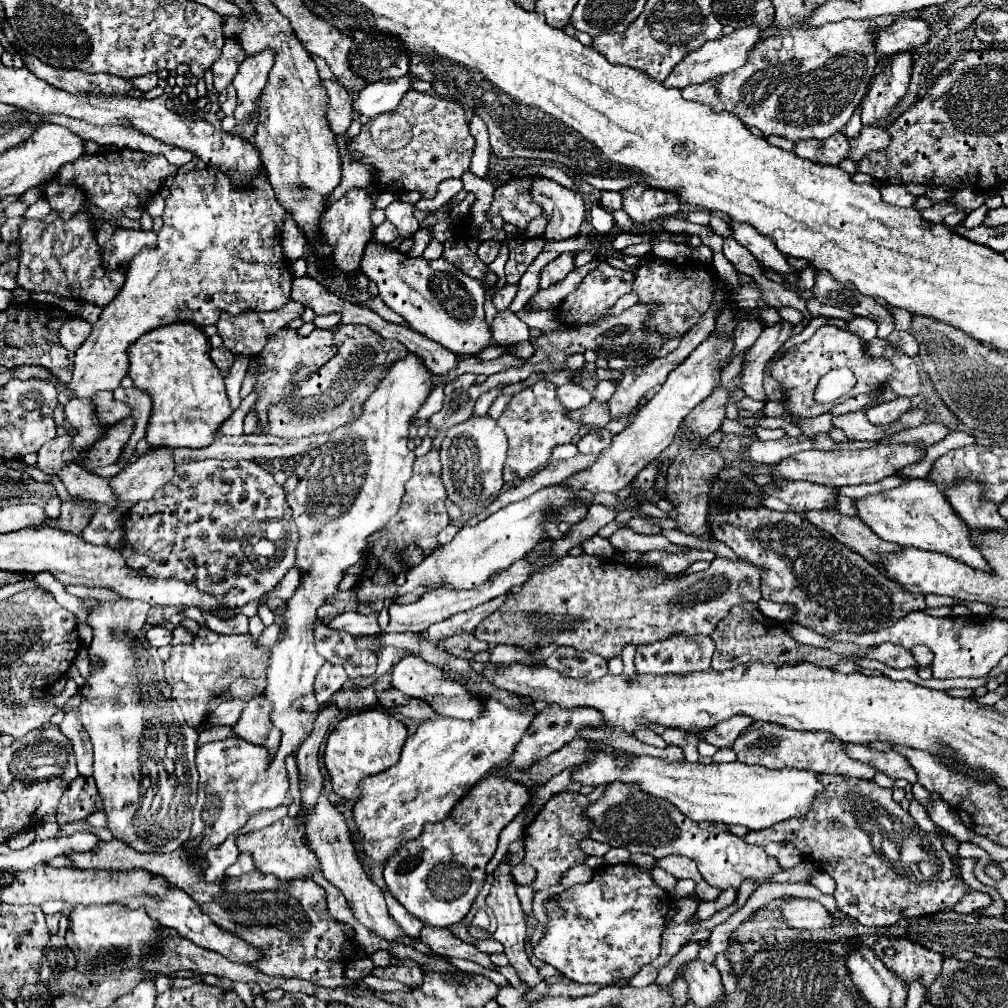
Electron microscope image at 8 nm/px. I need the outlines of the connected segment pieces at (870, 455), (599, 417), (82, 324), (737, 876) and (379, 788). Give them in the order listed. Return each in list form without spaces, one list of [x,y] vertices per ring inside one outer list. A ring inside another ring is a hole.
[[[876,444],[866,450],[834,450],[834,452],[820,452],[820,450],[808,450],[798,452],[794,456],[788,456],[786,460],[778,462],[778,466],[772,466],[772,476],[784,478],[784,480],[804,480],[812,484],[822,484],[830,488],[840,488],[848,484],[870,484],[880,482],[886,476],[892,476],[900,468],[920,462],[924,456],[924,448],[914,444]]]
[[[592,400],[592,404],[582,410],[568,412],[568,418],[580,424],[592,424],[592,426],[606,426],[610,422],[610,414],[606,412],[606,402],[596,402],[596,400]]]
[[[70,316],[68,322],[62,324],[60,328],[60,342],[66,350],[74,352],[92,331],[92,325],[82,318],[76,318],[76,316]]]
[[[608,784],[604,794],[582,810],[582,816],[594,824],[590,830],[592,840],[606,842],[612,848],[626,848],[632,854],[650,854],[656,860],[670,854],[688,856],[698,864],[702,878],[718,890],[740,890],[740,884],[746,880],[762,886],[782,872],[782,866],[774,856],[768,856],[762,846],[746,844],[742,838],[728,832],[726,824],[698,824],[688,816],[682,816],[674,804],[648,796],[634,784]],[[602,824],[610,832],[602,832]]]
[[[480,694],[480,698],[484,698],[484,708],[486,710],[478,720],[456,720],[456,718],[424,720],[418,726],[416,734],[406,738],[400,760],[392,768],[362,780],[360,798],[356,800],[352,814],[354,814],[354,822],[356,822],[356,832],[360,836],[362,854],[366,858],[372,858],[374,862],[386,862],[390,856],[394,856],[398,852],[402,842],[418,838],[424,824],[444,820],[452,812],[454,804],[476,782],[480,782],[490,772],[490,768],[510,760],[510,756],[514,754],[516,744],[520,742],[526,728],[534,720],[536,708],[526,706],[524,710],[518,712],[518,710],[508,710],[498,700],[486,698],[484,694]]]

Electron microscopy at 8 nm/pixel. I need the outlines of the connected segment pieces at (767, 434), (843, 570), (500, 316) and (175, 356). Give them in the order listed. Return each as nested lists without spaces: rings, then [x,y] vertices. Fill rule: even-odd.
[[[756,426],[754,428],[754,431],[756,432],[758,438],[763,441],[777,440],[780,438],[784,438],[784,436],[786,436],[786,432],[784,432],[784,430],[770,430],[764,429],[760,426]]]
[[[738,508],[738,512],[718,512],[712,518],[714,538],[730,546],[738,558],[758,564],[762,568],[762,598],[774,602],[792,602],[798,606],[796,620],[802,626],[818,628],[818,622],[824,622],[824,632],[870,632],[880,630],[884,626],[894,624],[902,616],[912,610],[922,610],[924,596],[904,592],[898,584],[892,584],[886,576],[880,574],[870,562],[866,562],[860,554],[846,548],[844,544],[836,542],[834,536],[816,528],[808,520],[802,520],[796,512],[774,512],[768,508]]]
[[[510,310],[498,312],[496,320],[492,322],[492,338],[500,346],[526,342],[530,338],[530,328]]]
[[[176,322],[160,326],[138,338],[130,350],[130,370],[134,386],[152,396],[152,414],[146,426],[146,440],[152,448],[206,448],[216,436],[232,408],[224,390],[224,376],[210,360],[210,344],[202,328]]]

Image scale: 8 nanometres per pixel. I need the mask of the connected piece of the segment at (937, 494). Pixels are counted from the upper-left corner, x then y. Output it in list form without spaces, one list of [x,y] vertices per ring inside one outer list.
[[[902,478],[902,484],[884,490],[880,494],[870,494],[856,500],[858,516],[882,538],[898,546],[914,546],[920,550],[948,554],[972,568],[988,570],[988,562],[982,558],[980,550],[970,542],[968,526],[956,516],[950,502],[942,490],[926,478]]]

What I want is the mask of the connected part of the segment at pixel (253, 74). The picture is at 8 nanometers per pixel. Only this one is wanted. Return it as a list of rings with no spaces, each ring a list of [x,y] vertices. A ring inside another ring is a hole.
[[[262,50],[256,56],[248,56],[234,78],[234,88],[238,92],[238,106],[234,112],[234,118],[238,122],[244,122],[246,116],[250,116],[254,110],[258,110],[256,100],[260,98],[266,80],[268,80],[268,72],[274,64],[274,52]]]

